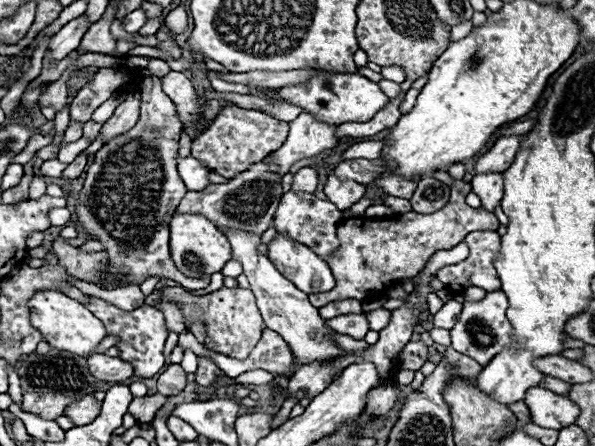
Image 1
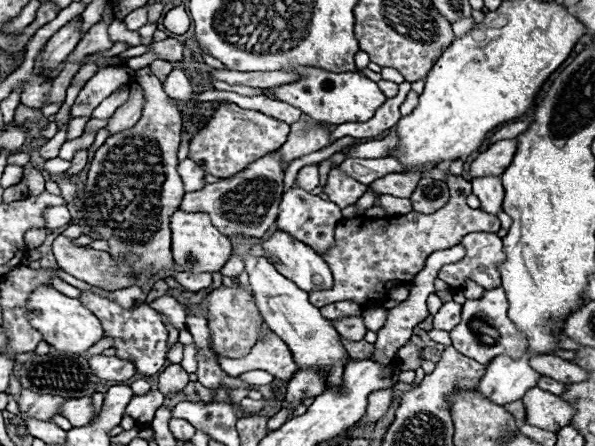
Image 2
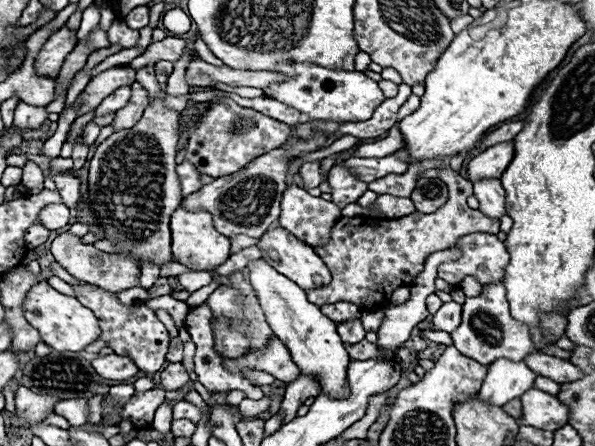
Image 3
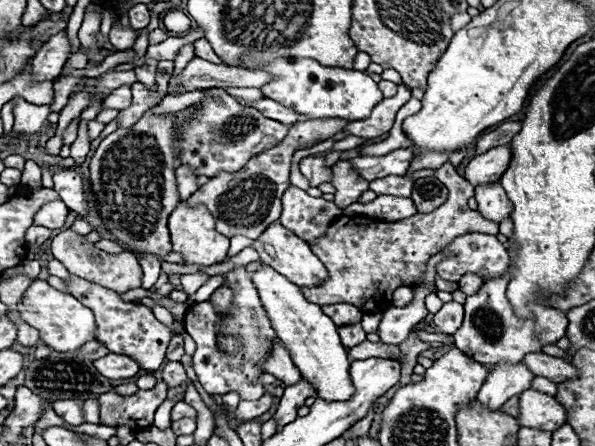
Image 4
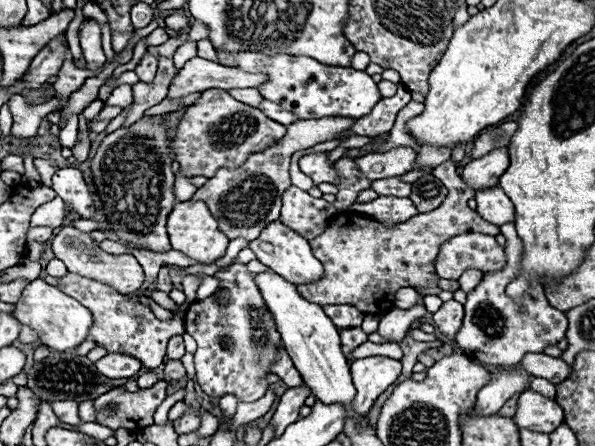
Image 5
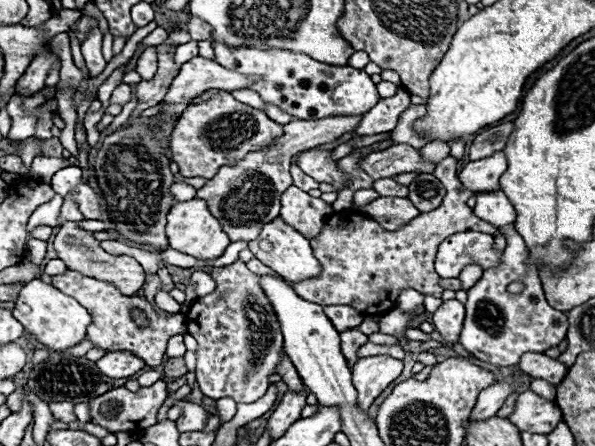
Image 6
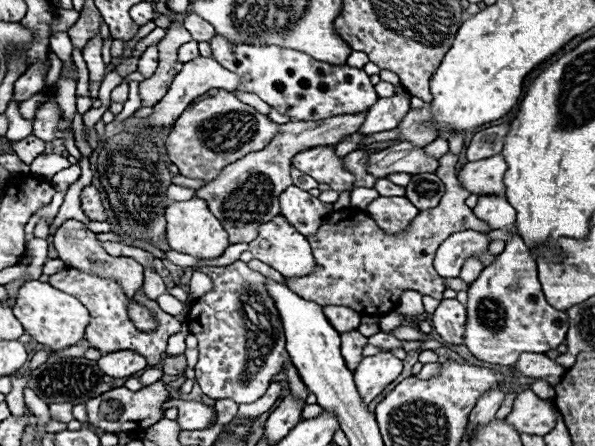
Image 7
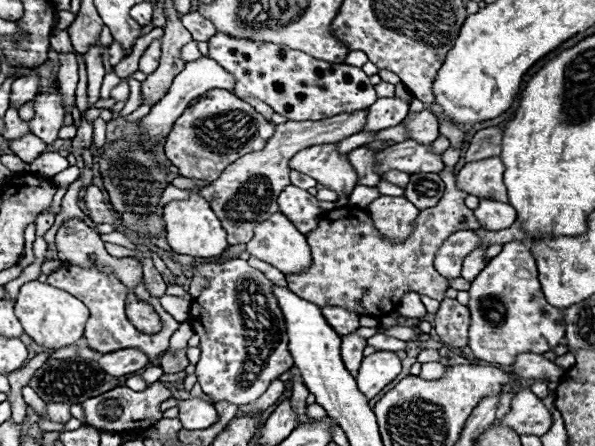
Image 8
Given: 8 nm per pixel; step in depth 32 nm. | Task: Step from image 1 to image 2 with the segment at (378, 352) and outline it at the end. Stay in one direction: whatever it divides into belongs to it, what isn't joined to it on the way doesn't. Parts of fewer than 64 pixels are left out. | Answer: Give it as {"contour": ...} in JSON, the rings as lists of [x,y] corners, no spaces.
{"contour":[[[454,246],[450,250],[440,250],[440,252],[434,252],[428,260],[426,260],[426,266],[422,272],[418,272],[418,276],[414,278],[412,282],[412,288],[410,288],[410,296],[406,302],[398,304],[396,308],[390,308],[388,310],[388,318],[386,318],[386,324],[378,330],[378,340],[374,344],[374,360],[382,360],[382,364],[392,364],[394,358],[396,358],[396,352],[410,340],[412,336],[412,328],[416,324],[420,324],[426,316],[428,316],[428,308],[426,308],[426,298],[434,292],[434,280],[436,280],[436,274],[438,274],[438,268],[446,262],[454,262],[458,260],[460,256],[464,254],[464,246]]]}

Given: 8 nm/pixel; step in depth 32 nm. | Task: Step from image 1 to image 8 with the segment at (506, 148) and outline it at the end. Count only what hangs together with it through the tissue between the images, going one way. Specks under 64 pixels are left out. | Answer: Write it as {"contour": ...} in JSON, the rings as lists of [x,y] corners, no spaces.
{"contour":[[[500,156],[480,160],[480,162],[470,162],[456,174],[456,186],[466,194],[478,198],[508,202],[502,174],[504,174],[504,164]]]}

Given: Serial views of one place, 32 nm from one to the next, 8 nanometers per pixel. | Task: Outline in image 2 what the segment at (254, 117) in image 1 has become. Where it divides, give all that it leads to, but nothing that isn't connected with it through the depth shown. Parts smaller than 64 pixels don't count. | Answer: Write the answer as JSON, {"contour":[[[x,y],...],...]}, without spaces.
{"contour":[[[220,102],[212,116],[190,138],[188,158],[194,160],[206,174],[226,178],[244,170],[250,162],[278,150],[290,134],[290,126],[256,110],[244,110],[234,102]]]}

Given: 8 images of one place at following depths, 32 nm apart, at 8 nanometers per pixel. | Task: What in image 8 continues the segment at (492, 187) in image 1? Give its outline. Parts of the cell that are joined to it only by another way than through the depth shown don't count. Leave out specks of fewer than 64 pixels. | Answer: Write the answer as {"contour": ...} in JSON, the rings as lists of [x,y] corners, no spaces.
{"contour":[[[482,200],[482,204],[474,210],[474,216],[482,224],[484,230],[504,230],[516,222],[516,210],[510,204],[496,200]]]}

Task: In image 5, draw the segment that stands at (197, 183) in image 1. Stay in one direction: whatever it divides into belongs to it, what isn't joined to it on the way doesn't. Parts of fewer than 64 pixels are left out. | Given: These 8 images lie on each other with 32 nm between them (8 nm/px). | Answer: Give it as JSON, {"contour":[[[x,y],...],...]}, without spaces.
{"contour":[[[178,170],[178,174],[176,174],[176,184],[174,184],[176,200],[178,200],[178,202],[186,202],[186,200],[190,200],[190,198],[194,196],[196,190],[198,190],[198,188],[196,188],[194,184],[190,184],[190,178],[184,176],[182,170]]]}

